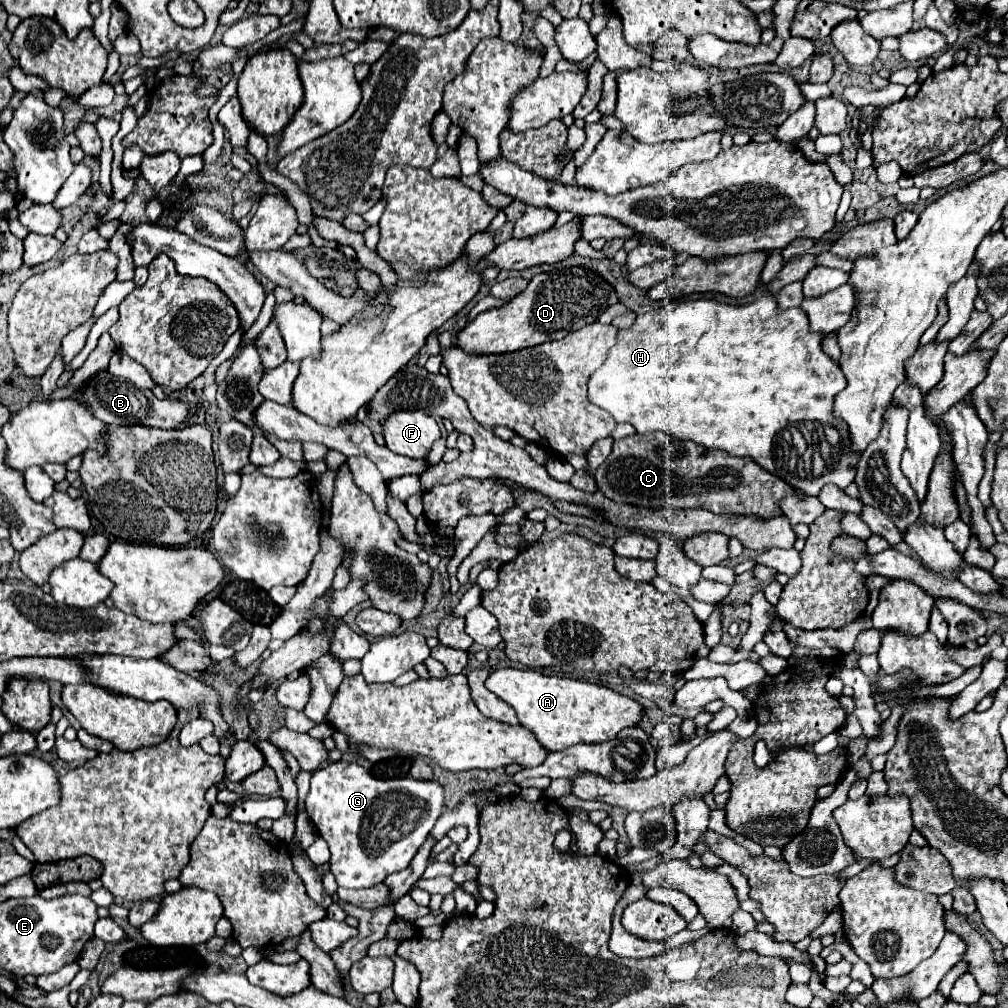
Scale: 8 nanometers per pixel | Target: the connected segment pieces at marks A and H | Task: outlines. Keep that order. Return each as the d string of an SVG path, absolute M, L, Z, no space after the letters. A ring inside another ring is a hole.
M494 670L486 680L486 688L500 700L510 704L516 710L520 724L528 728L536 736L536 740L550 752L566 750L580 742L596 744L616 738L614 734L618 734L622 728L636 726L642 714L642 706L638 702L606 686L574 678L544 676L536 670Z
M768 292L748 304L722 304L718 300L708 300L708 298L698 298L698 300L686 300L686 302L669 302L650 310L646 314L636 316L634 324L626 330L618 332L618 342L608 350L608 358L604 360L604 364L592 372L590 380L588 380L588 398L592 404L602 406L604 410L608 410L616 422L628 422L636 428L636 432L666 432L672 434L676 438L682 440L694 440L700 446L706 448L716 448L716 450L724 450L732 456L750 456L758 466L762 466L764 470L780 476L782 480L786 480L790 486L794 486L796 490L802 490L808 496L818 496L820 488L824 484L836 484L840 490L844 490L856 474L856 464L858 464L858 456L850 454L850 434L846 430L844 436L844 424L840 418L836 418L832 414L832 404L834 404L834 396L846 386L846 378L842 374L842 370L832 362L832 358L828 354L824 354L822 346L822 334L816 334L810 330L810 322L806 318L806 314L800 308L788 308L788 310L780 310L778 302L776 302L776 294ZM826 428L834 428L840 436L838 442L830 442L828 440L828 432ZM782 430L782 440L780 440L780 464L778 464L778 450L776 450L776 434Z

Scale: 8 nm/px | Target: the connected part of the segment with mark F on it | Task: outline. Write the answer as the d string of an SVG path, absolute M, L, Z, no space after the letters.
M404 410L382 424L386 446L402 456L426 458L432 444L442 436L436 420L422 410Z

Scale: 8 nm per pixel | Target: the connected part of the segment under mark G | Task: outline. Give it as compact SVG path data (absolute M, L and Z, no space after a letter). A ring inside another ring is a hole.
M344 760L326 764L312 774L306 802L312 824L330 846L332 874L336 876L338 886L344 888L368 888L380 884L386 876L404 870L422 842L426 842L442 808L444 788L434 780L416 780L410 776L382 780L360 764ZM318 790L324 790L324 802L320 804ZM386 802L390 802L390 810L384 810Z

